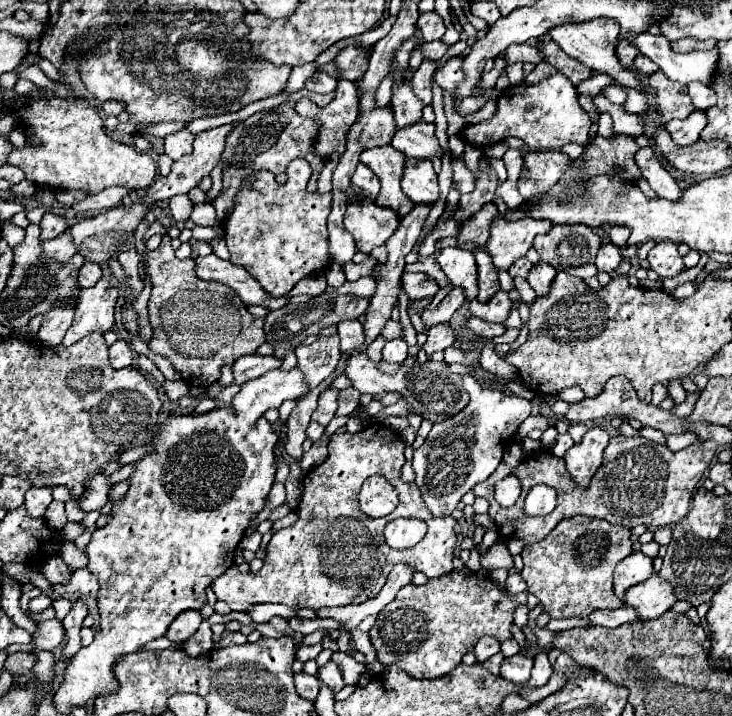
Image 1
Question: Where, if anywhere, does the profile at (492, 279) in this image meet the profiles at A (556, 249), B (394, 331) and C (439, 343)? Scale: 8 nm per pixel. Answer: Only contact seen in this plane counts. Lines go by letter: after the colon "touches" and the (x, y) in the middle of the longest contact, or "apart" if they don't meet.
A: apart
B: apart
C: apart

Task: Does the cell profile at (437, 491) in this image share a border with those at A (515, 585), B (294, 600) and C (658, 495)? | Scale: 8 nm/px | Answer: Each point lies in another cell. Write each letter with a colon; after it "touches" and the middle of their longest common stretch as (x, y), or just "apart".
A: apart
B: touches (426, 505)
C: touches (487, 478)

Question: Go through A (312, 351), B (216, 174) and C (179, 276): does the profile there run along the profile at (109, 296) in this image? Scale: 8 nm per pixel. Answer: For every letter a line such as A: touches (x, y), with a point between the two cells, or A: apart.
A: apart
B: apart
C: apart

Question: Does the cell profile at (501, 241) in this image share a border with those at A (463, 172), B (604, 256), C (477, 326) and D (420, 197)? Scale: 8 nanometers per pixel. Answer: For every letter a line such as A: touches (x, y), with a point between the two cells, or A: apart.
A: apart
B: apart
C: apart
D: apart

